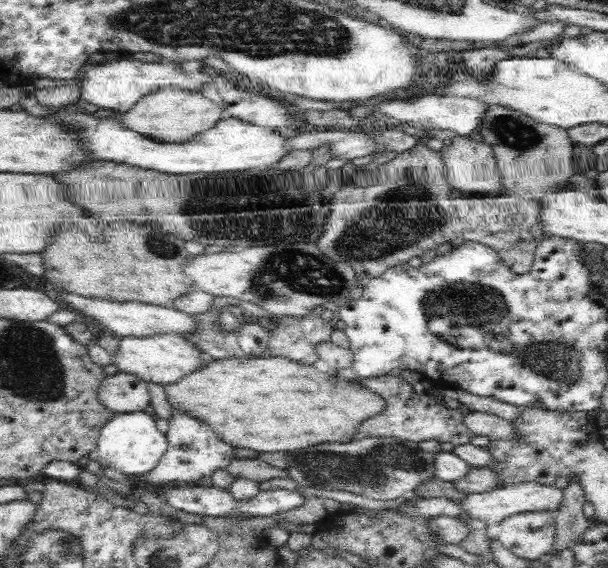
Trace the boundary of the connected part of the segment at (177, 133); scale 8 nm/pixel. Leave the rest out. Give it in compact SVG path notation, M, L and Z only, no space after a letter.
M167 87L151 90L149 94L139 98L135 106L125 112L122 123L127 129L159 142L179 143L189 142L202 131L210 130L224 116L223 107L202 96L198 91Z

